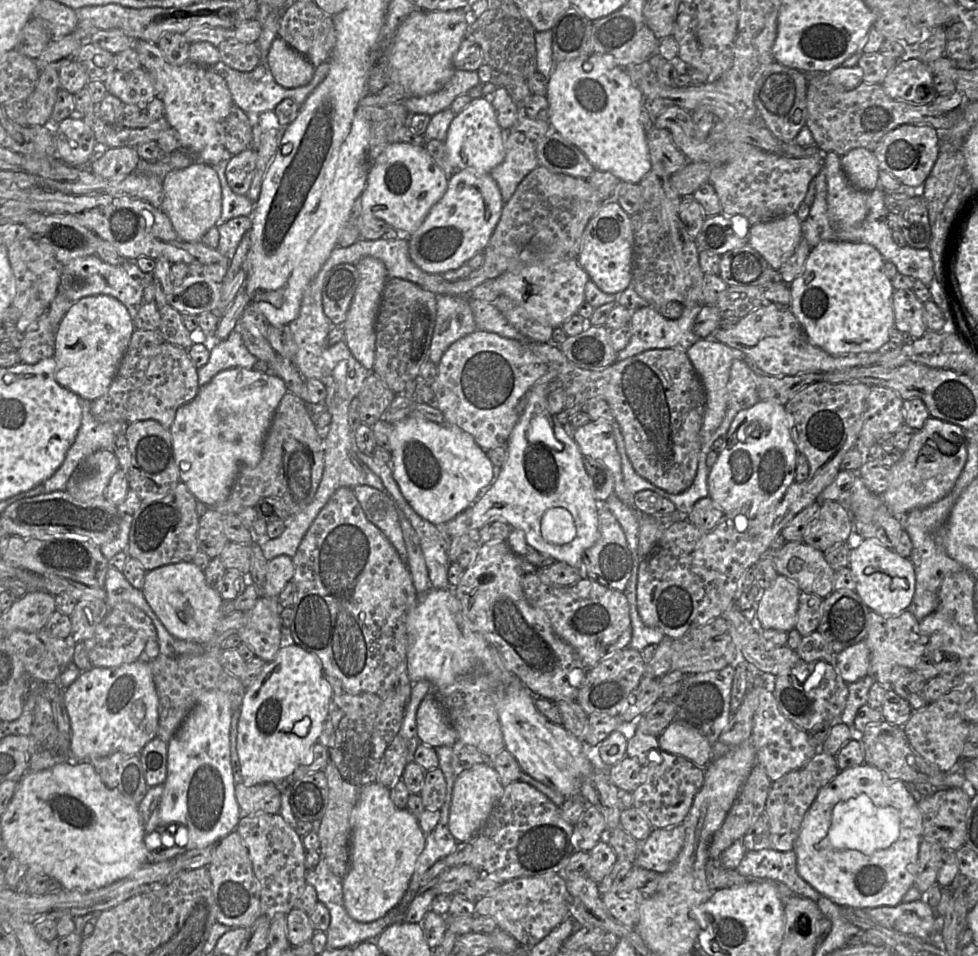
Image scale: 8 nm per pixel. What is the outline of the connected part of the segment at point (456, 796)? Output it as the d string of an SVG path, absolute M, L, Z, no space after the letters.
M480 763L456 777L452 793L449 830L458 843L467 843L483 827L503 795L504 787L492 764Z

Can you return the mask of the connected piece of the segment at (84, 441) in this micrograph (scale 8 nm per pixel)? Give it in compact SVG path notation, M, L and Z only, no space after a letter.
M80 398L82 409L81 426L68 449L65 459L55 473L46 479L41 494L66 490L66 485L79 463L99 449L113 451L118 435L125 434L125 422L102 423L91 412L91 401Z

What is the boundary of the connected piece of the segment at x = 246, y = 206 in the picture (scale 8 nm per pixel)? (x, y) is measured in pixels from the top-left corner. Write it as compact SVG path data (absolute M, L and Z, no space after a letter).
M226 151L219 163L211 165L218 174L222 190L222 210L218 226L238 216L252 217L255 206L247 195L234 193L226 182L225 169L231 157L232 155Z

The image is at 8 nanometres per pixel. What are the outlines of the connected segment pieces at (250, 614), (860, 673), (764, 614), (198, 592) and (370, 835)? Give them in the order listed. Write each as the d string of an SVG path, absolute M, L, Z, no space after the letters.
M259 597L255 606L245 612L245 623L238 632L242 642L265 662L272 661L280 648L281 609L278 597Z
M865 640L853 644L836 656L836 667L847 683L853 683L868 675L870 650Z
M779 574L757 603L756 619L760 626L786 632L795 628L800 593L795 582Z
M192 561L168 564L146 571L141 590L167 631L180 640L207 644L223 617L223 598L207 584L204 572Z
M379 782L360 787L358 801L350 816L349 868L342 880L344 906L351 918L369 923L384 917L403 899L422 853L426 836L418 819L407 809L397 808L390 797L390 788Z

